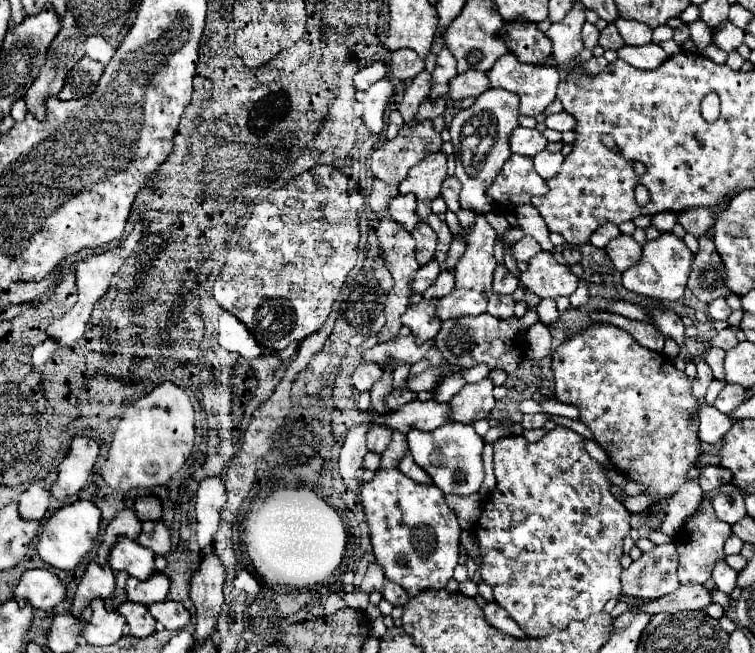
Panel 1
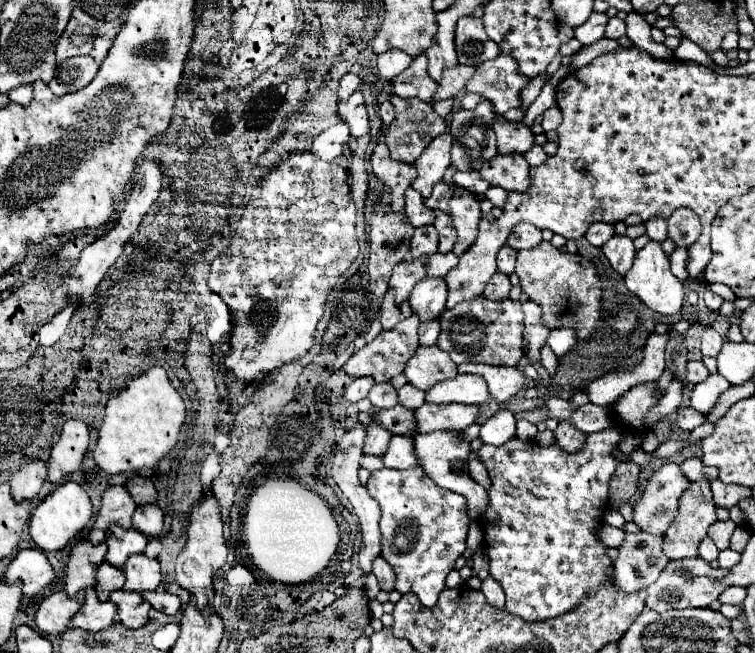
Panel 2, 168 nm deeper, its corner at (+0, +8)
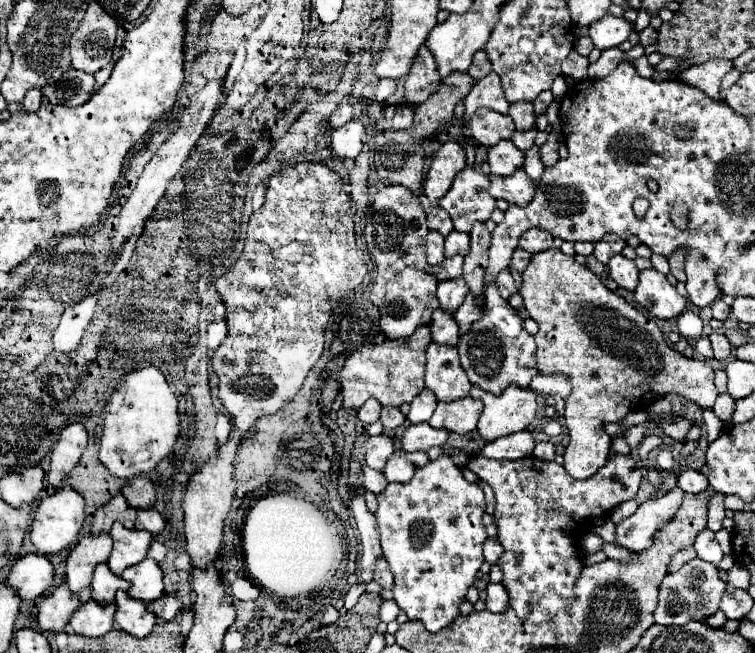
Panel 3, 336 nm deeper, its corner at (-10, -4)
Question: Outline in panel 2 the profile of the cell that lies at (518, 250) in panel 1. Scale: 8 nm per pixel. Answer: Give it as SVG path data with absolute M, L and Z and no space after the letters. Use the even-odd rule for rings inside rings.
M520 222L516 224L516 228L512 228L512 234L508 236L508 246L516 248L516 250L524 250L524 248L534 248L542 242L542 234L536 226Z

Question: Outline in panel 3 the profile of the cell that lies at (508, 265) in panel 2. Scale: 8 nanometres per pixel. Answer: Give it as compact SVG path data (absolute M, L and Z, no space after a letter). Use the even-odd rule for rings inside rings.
M516 248L514 256L512 256L512 262L510 262L510 268L518 270L518 272L524 272L526 266L528 266L528 262L530 262L530 254L524 252L522 248Z

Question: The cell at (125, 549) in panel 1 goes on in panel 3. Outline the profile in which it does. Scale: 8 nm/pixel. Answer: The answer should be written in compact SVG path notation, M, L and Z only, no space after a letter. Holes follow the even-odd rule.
M114 524L110 536L114 540L114 550L110 554L108 566L116 576L120 576L126 568L138 564L142 558L146 558L150 542L154 538L150 532L128 530L122 524Z

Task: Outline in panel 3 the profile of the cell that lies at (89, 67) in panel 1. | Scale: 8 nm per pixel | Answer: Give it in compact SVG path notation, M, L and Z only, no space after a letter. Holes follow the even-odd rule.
M68 70L58 82L46 86L42 94L52 104L62 106L82 106L86 104L96 92L96 80L94 74L80 72L80 70Z

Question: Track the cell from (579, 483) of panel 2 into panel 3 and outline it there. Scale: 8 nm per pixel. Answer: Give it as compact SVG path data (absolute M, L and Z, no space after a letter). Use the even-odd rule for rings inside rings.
M612 452L606 464L586 480L574 480L564 470L564 466L556 464L554 460L544 462L530 456L520 460L488 460L482 454L474 454L466 462L466 468L476 472L480 480L490 484L496 494L494 520L498 526L498 542L504 546L504 552L498 558L498 566L504 572L502 584L510 594L510 606L516 616L532 624L550 622L556 614L566 612L570 608L570 604L576 600L576 580L584 568L580 536L590 530L590 522L608 516L614 506L634 498L642 478L640 466L634 456L618 452Z

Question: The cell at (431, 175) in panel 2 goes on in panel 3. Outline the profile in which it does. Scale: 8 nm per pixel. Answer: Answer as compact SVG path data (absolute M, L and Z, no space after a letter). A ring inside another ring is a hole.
M444 142L432 156L432 164L426 172L424 196L436 204L452 186L454 176L466 166L464 148L458 142Z

